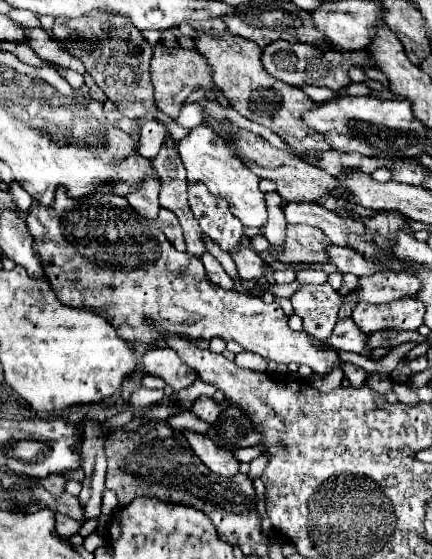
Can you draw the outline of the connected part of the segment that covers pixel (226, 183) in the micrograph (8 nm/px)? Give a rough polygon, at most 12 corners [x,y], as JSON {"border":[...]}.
{"border":[[209,126],[175,140],[203,182],[245,226],[267,222],[259,176]]}

